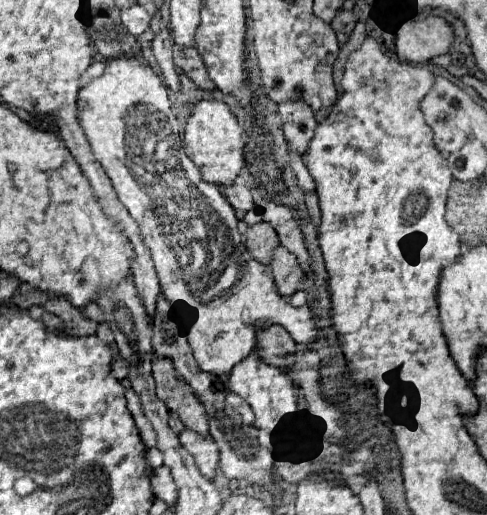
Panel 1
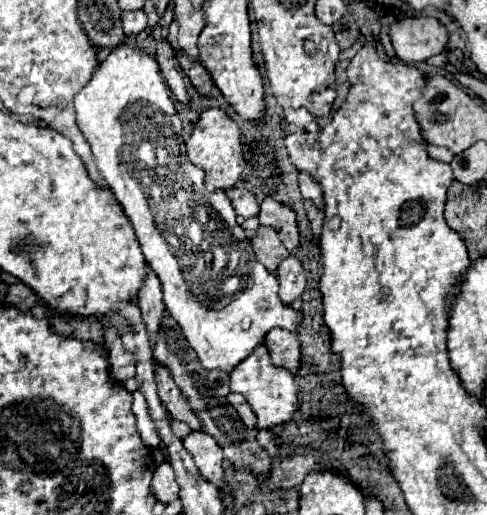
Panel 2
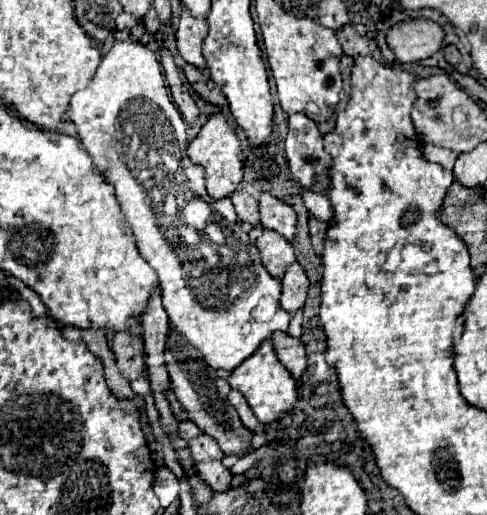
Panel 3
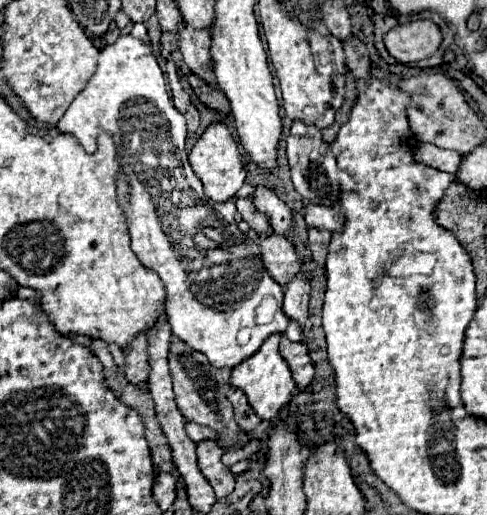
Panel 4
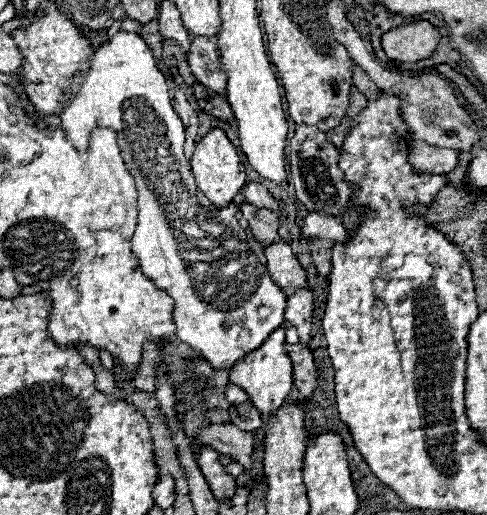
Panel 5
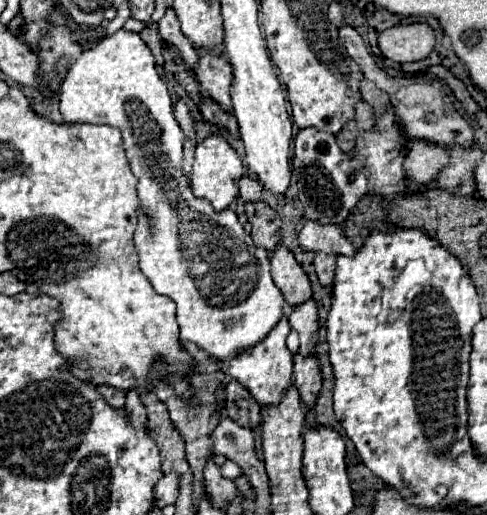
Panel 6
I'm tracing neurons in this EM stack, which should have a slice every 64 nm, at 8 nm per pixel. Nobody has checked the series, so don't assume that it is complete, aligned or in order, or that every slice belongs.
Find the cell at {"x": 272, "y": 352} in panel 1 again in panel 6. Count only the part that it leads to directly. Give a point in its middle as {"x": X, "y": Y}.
{"x": 307, "y": 376}

